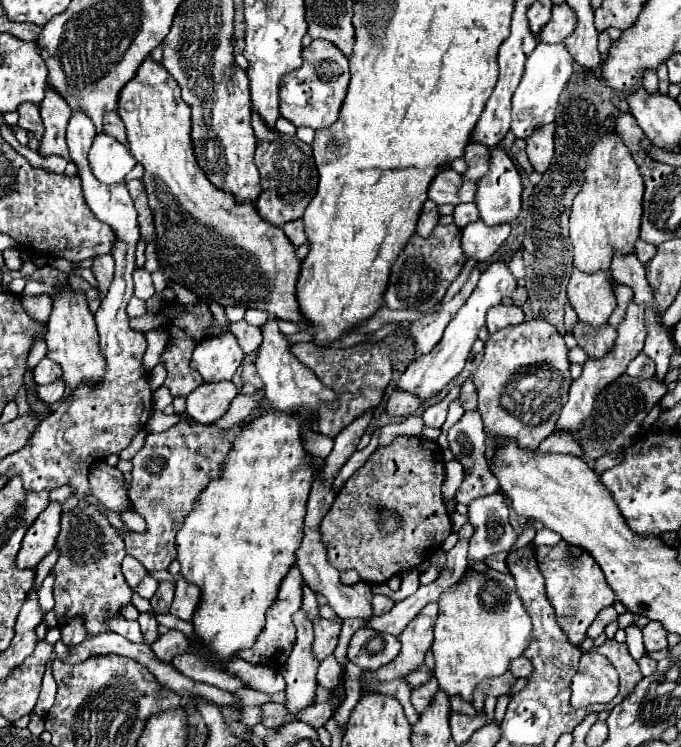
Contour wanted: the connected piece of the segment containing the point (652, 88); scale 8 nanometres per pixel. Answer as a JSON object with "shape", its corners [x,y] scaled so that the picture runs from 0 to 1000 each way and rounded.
{"shape":[[[949,94],[944,107],[943,107],[944,116],[953,124],[959,124],[966,120],[968,106],[965,102],[963,95],[959,94]]]}

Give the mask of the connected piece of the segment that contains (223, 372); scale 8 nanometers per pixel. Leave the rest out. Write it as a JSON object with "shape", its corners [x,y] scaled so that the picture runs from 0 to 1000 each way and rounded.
{"shape":[[[333,443],[319,451],[295,456],[280,478],[280,491],[289,494],[304,513],[319,513],[339,507],[348,491],[357,486],[360,473],[354,470],[348,454]]]}

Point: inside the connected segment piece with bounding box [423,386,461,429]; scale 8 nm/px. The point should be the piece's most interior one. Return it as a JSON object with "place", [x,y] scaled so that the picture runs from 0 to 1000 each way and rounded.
{"place":[637,557]}

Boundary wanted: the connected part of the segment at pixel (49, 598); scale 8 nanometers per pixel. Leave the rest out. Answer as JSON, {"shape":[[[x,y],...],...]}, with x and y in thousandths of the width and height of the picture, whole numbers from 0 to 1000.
{"shape":[[[70,770],[59,788],[56,790],[56,802],[60,815],[70,819],[79,814],[81,806],[78,799],[78,783],[79,783],[79,770]]]}

